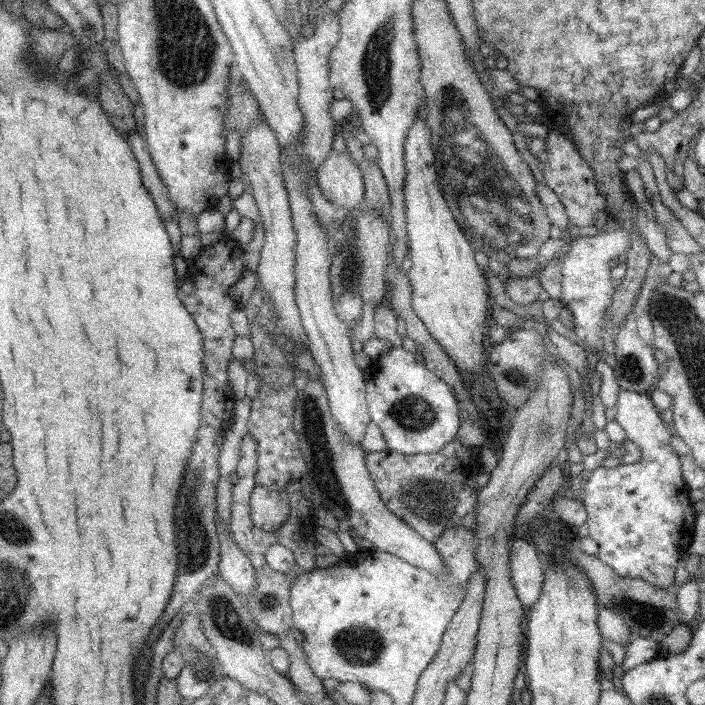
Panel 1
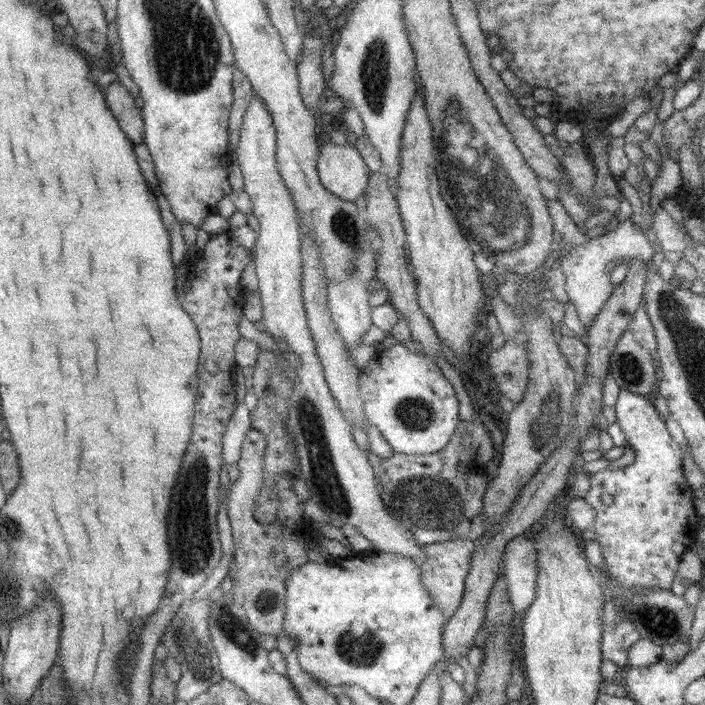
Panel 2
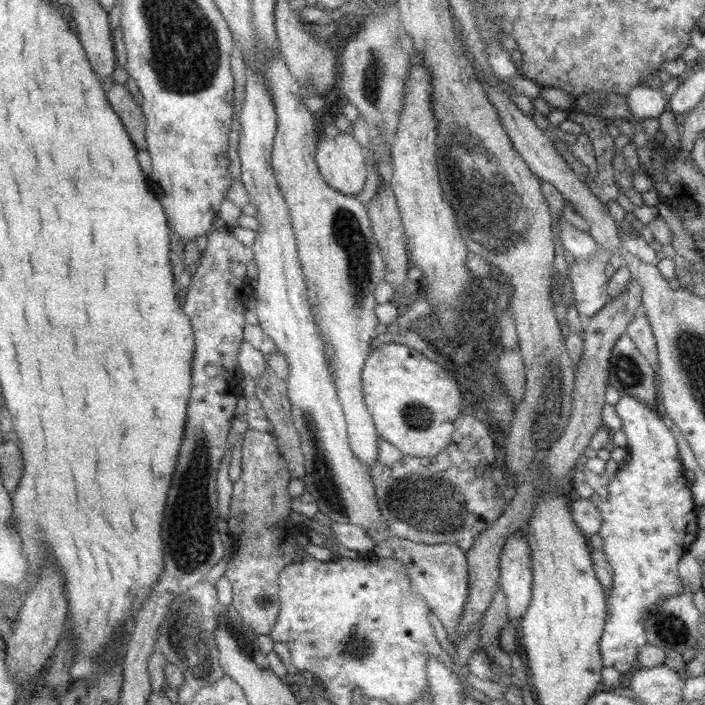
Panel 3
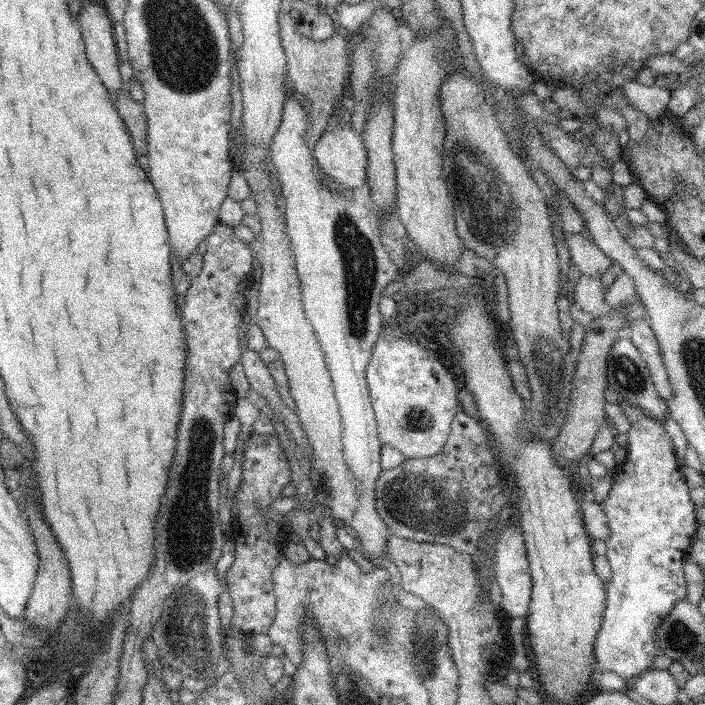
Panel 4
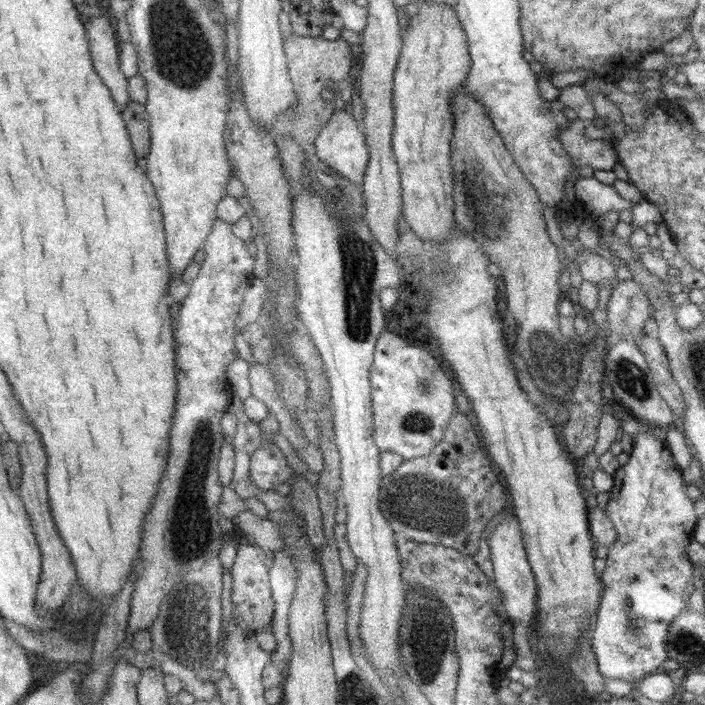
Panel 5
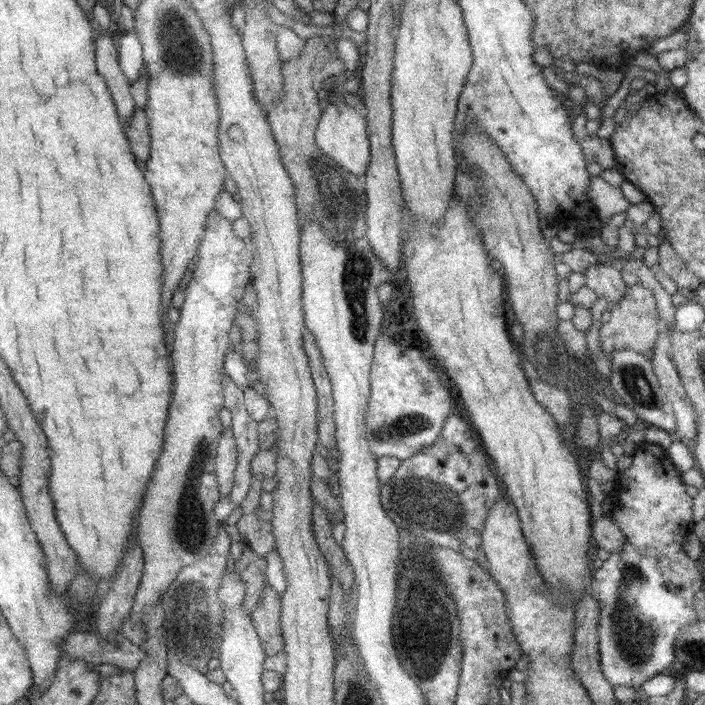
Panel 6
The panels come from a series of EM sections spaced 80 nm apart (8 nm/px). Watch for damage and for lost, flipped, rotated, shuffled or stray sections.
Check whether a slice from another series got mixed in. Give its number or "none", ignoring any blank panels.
none

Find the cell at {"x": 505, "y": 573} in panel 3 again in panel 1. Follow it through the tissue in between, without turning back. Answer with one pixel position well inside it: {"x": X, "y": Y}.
{"x": 527, "y": 576}

